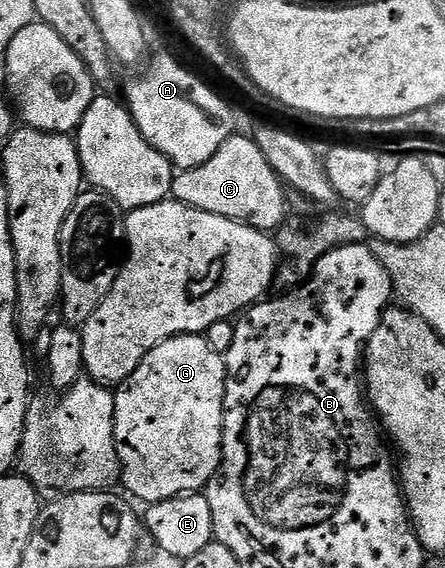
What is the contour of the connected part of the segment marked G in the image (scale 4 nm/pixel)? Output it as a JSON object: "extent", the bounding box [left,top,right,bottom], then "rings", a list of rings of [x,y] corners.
{"extent":[114,334,226,504],"rings":[[[178,334],[175,338],[169,338],[154,346],[148,356],[128,376],[128,380],[117,387],[114,394],[114,443],[118,459],[122,465],[121,485],[126,485],[125,493],[131,499],[139,498],[142,504],[163,502],[169,498],[179,498],[182,494],[193,494],[205,491],[206,486],[212,480],[212,476],[218,471],[218,465],[222,462],[222,413],[224,412],[224,396],[226,395],[226,360],[208,344],[208,340],[201,334]]]}

